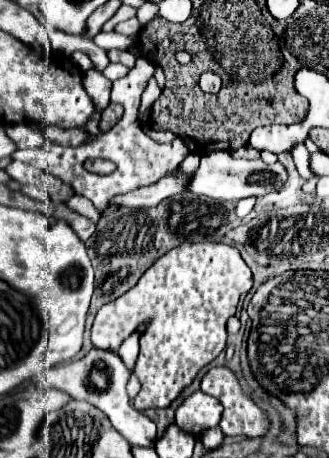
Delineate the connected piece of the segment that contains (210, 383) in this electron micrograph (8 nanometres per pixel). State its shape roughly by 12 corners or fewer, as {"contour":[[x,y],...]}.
{"contour":[[211,367],[201,391],[223,405],[229,437],[267,435],[269,419],[229,367]]}

